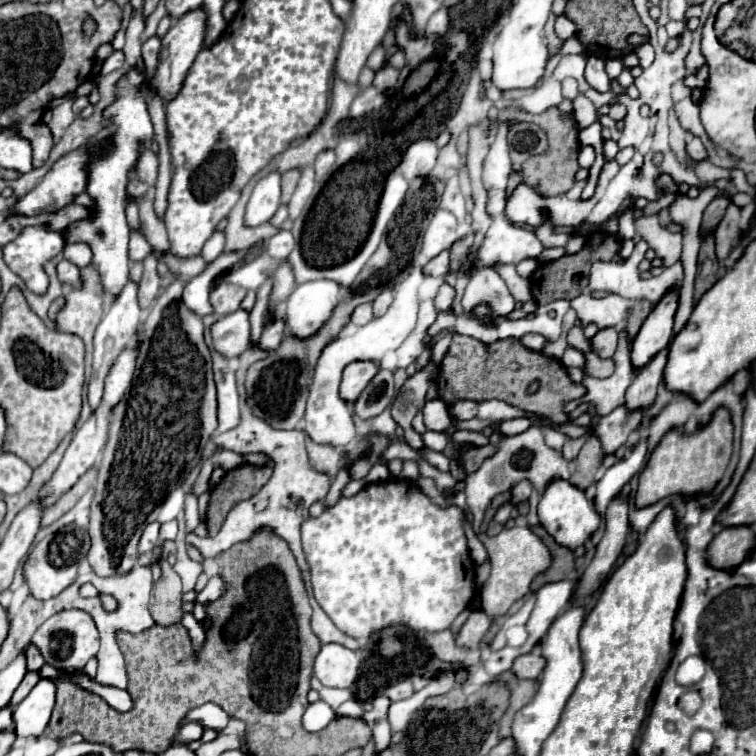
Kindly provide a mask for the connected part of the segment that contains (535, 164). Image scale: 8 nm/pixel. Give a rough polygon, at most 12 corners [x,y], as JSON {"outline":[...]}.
{"outline":[[558,108],[534,116],[550,150],[522,164],[524,182],[564,194],[578,172],[578,126]]}

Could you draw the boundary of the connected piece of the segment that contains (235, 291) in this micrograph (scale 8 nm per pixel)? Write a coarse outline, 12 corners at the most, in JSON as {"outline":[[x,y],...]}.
{"outline":[[220,282],[210,292],[216,316],[240,308],[246,290]]}

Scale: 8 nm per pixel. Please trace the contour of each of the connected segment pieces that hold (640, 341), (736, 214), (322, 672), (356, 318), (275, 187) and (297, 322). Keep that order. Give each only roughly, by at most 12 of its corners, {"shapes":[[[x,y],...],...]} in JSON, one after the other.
{"shapes":[[[668,292],[642,324],[630,350],[644,368],[672,340],[678,294]],[[730,204],[714,242],[718,260],[726,260],[740,232],[740,208]],[[324,644],[314,676],[330,688],[350,688],[360,660],[354,650]],[[362,304],[354,310],[350,322],[356,326],[368,324],[372,304]],[[280,172],[256,182],[246,226],[258,226],[280,206]],[[334,280],[300,284],[286,300],[288,332],[310,338],[338,304]]]}

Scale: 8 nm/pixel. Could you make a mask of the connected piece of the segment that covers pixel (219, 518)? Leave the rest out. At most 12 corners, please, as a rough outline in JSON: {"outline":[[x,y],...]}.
{"outline":[[238,466],[210,492],[208,534],[272,476],[268,466]]}

